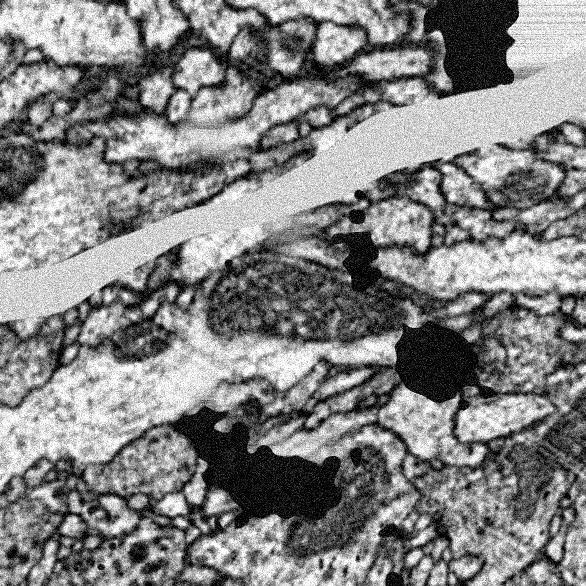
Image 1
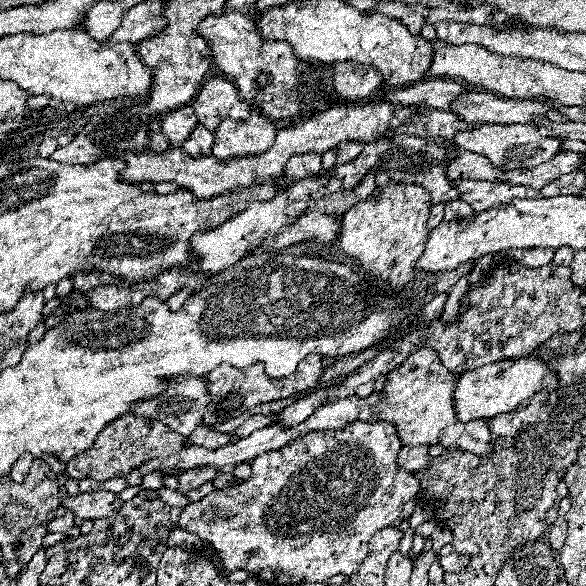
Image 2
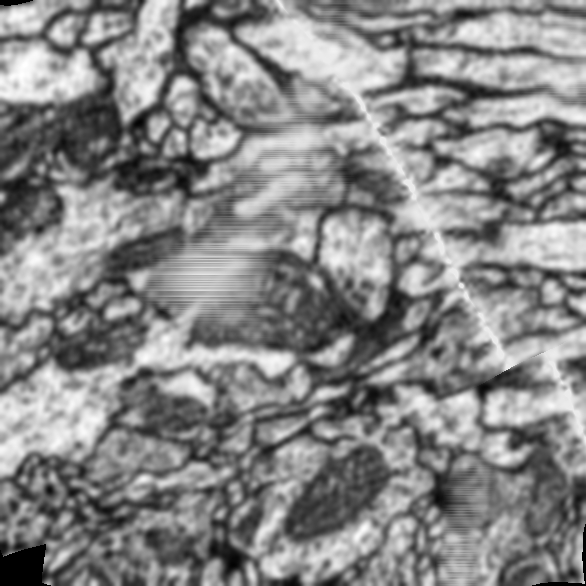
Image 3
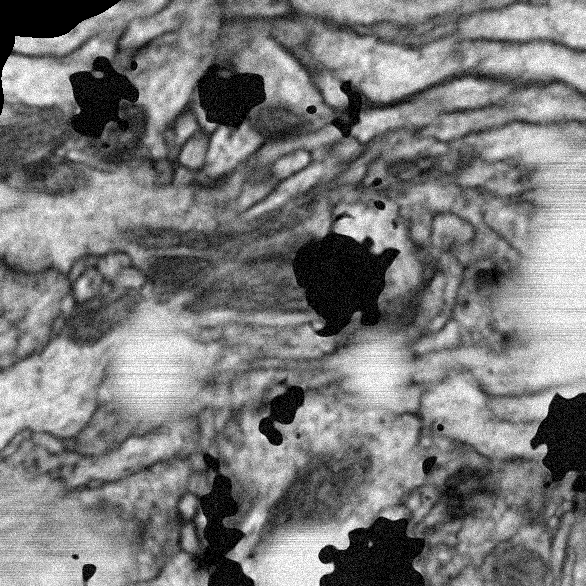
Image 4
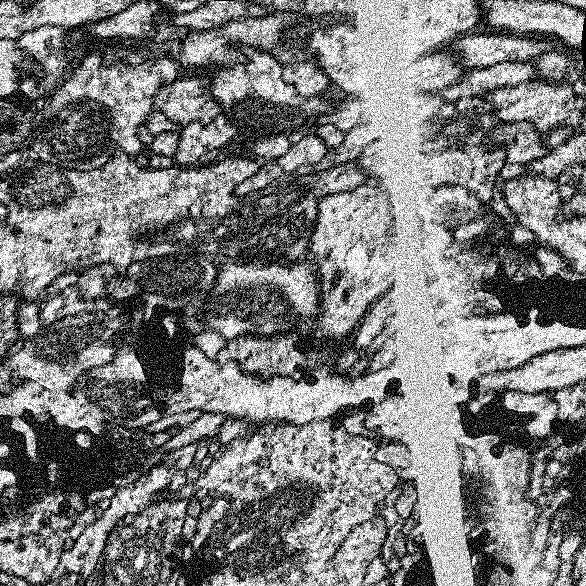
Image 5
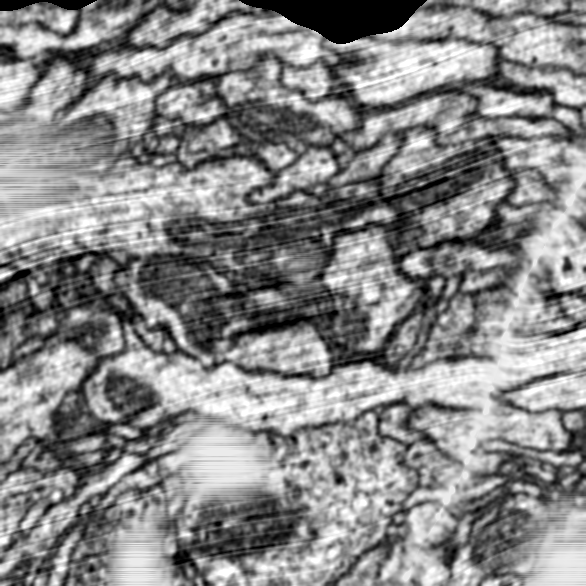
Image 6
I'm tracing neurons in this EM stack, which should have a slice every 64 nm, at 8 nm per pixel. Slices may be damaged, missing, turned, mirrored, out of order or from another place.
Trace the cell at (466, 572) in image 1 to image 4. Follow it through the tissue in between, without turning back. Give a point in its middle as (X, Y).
(444, 553)

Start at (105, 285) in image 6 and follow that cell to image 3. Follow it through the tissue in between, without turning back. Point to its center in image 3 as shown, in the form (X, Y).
(103, 293)

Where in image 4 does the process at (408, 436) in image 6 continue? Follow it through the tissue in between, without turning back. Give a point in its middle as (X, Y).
(405, 401)

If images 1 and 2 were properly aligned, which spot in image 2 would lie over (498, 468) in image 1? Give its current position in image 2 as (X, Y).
(497, 452)

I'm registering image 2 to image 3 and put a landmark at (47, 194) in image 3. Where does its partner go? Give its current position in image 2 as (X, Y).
(50, 174)

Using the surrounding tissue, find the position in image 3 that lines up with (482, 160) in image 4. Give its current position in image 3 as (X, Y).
(463, 164)

